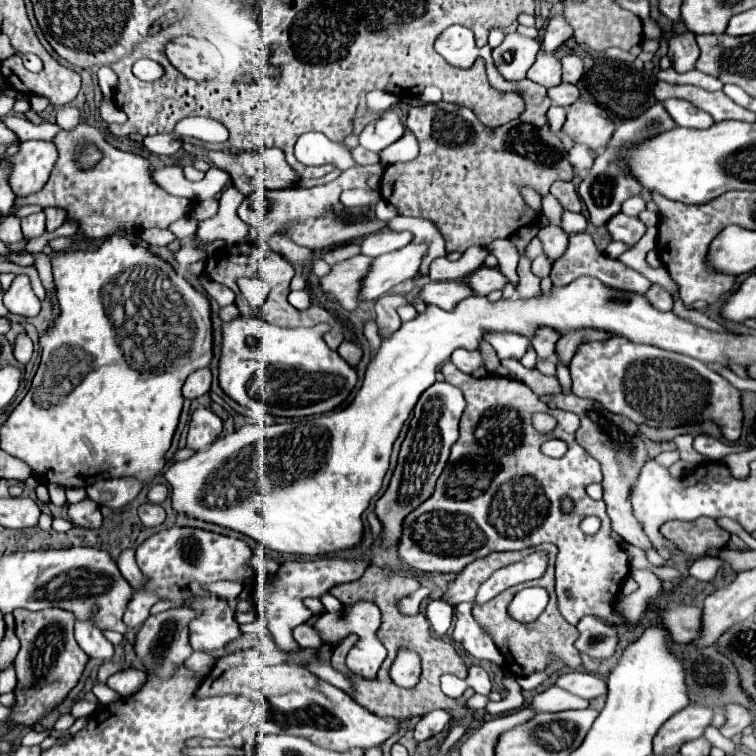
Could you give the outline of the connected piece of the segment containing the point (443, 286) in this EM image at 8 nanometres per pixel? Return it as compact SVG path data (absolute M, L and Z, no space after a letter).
M463 280L457 282L429 282L421 288L419 298L425 304L435 304L439 308L451 310L457 302L461 302L463 298L469 298L473 292L469 290L469 286Z

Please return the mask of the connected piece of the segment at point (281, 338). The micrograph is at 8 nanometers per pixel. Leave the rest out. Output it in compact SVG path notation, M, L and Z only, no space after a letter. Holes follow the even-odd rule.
M237 316L235 320L225 322L221 326L221 336L223 342L219 356L219 386L229 398L233 398L241 406L245 406L245 394L249 394L251 398L257 396L267 406L271 416L293 418L323 414L337 408L357 384L357 372L335 350L325 344L325 340L315 328L279 328L259 316ZM247 336L255 336L259 344L255 348L247 348Z

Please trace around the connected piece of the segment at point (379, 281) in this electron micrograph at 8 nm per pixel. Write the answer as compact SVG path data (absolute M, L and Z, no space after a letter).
M407 244L401 250L373 258L369 274L361 284L361 302L371 302L387 294L393 286L403 280L415 278L419 274L421 258L425 256L427 246Z

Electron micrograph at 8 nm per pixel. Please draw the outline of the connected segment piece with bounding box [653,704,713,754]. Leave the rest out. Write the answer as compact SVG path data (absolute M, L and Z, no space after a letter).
M687 706L675 716L671 716L653 740L653 754L677 754L679 748L695 740L709 726L713 710L707 706Z

